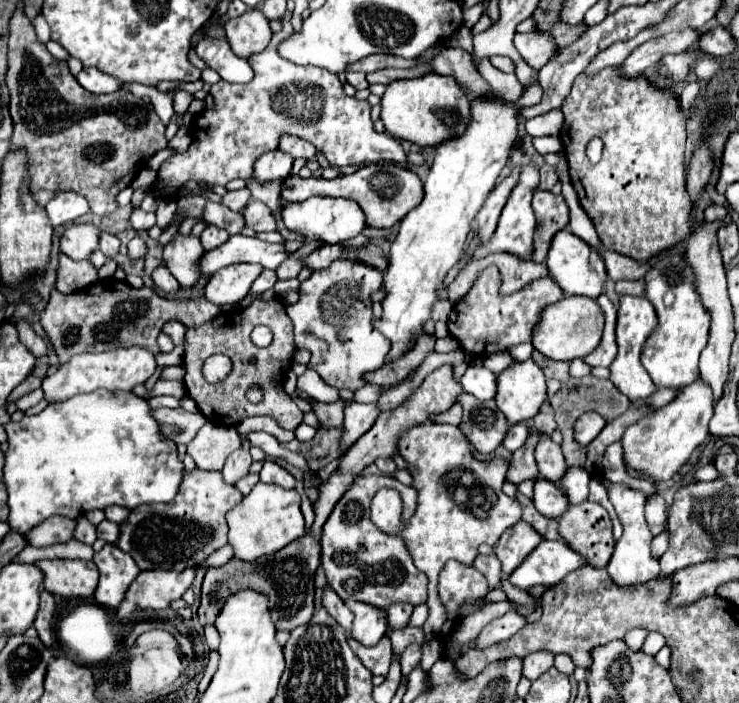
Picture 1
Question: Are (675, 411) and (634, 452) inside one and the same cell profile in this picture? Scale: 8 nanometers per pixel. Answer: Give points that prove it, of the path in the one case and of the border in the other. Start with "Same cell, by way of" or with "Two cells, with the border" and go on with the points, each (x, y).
Same cell, by way of (654, 436)

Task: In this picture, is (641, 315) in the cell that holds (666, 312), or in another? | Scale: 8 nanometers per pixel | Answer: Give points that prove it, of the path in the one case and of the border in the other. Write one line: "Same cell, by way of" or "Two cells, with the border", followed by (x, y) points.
Two cells, with the border (644, 296), (653, 304), (658, 323), (643, 345), (640, 360), (656, 385), (656, 390)

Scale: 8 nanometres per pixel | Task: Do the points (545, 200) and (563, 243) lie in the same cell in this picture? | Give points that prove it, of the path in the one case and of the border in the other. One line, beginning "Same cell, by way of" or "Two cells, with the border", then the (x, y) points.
Two cells, with the border (546, 262), (548, 252), (551, 243), (555, 238), (555, 235), (557, 235), (559, 231), (568, 228)

